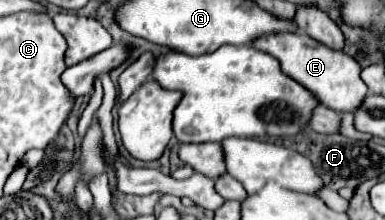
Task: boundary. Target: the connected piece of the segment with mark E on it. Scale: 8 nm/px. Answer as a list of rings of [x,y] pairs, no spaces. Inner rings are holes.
[[[276,32],[274,36],[262,36],[262,40],[254,40],[252,46],[274,56],[286,76],[308,88],[320,104],[336,112],[354,112],[368,94],[368,88],[360,78],[362,68],[354,56],[346,56],[344,52],[326,48],[324,44],[302,32]]]

